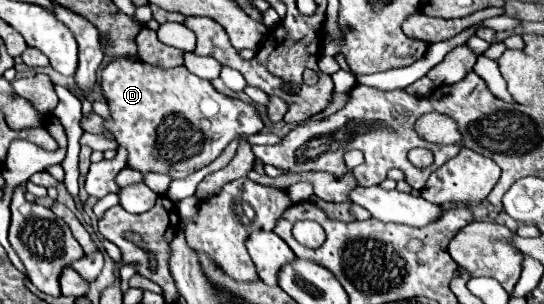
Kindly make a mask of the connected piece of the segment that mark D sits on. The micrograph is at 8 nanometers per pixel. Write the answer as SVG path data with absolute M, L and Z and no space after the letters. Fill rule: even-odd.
M136 58L112 60L102 70L102 90L112 114L106 128L116 136L118 144L128 150L128 166L142 174L156 172L166 174L172 180L188 178L216 160L236 134L258 134L264 126L254 106L216 92L208 80L194 76L186 66L162 70Z

